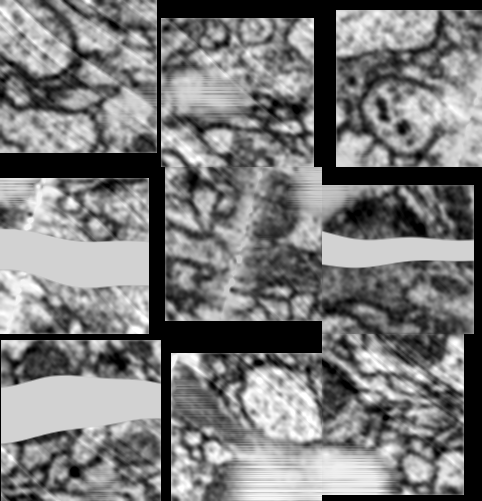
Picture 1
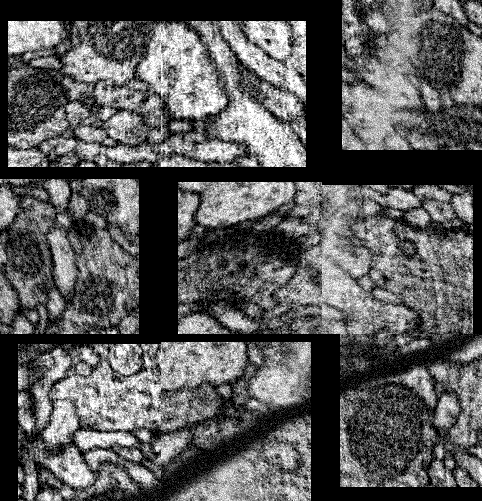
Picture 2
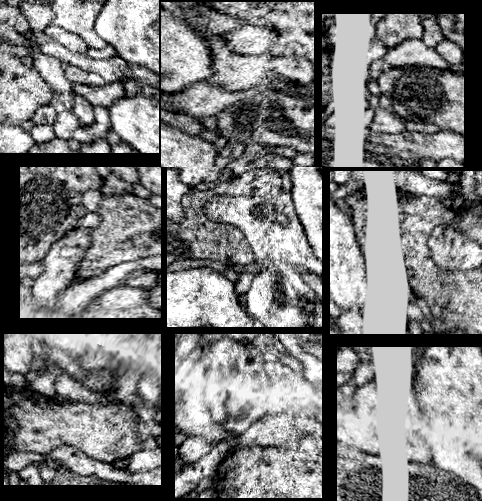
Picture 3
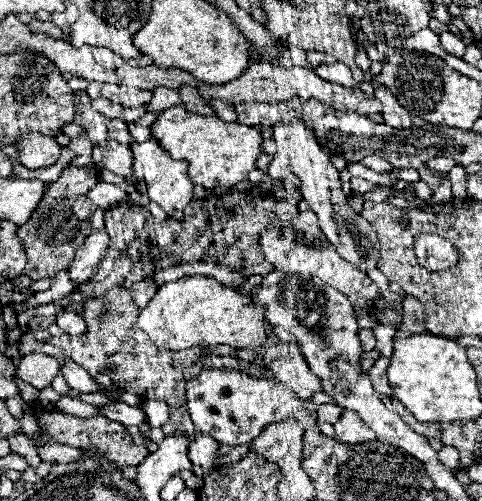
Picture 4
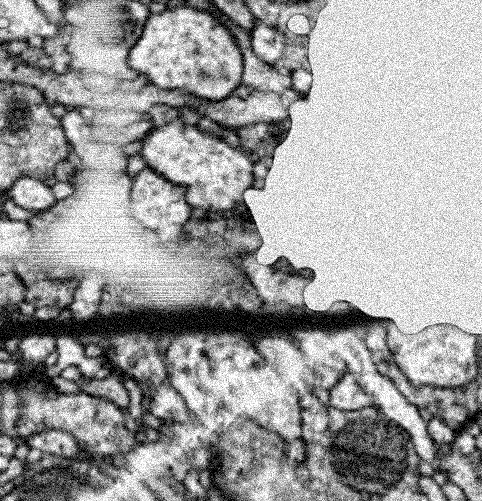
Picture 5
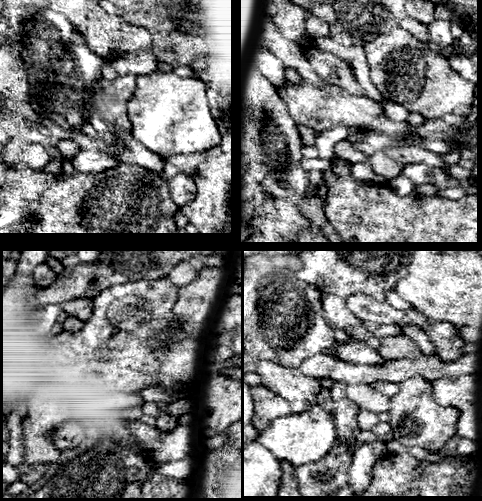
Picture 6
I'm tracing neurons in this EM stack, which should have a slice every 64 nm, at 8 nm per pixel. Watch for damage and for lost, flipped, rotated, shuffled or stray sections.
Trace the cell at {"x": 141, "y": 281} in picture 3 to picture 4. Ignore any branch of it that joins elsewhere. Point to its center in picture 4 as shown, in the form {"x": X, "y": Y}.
{"x": 143, "y": 291}

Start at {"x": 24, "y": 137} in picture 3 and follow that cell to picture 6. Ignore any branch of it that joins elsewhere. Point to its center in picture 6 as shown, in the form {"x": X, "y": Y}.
{"x": 290, "y": 384}

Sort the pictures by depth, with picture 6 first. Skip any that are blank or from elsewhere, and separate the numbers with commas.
6, 2, 1, 4, 5, 3

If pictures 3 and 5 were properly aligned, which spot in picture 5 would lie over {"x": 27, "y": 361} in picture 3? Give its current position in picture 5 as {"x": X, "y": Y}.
{"x": 49, "y": 345}

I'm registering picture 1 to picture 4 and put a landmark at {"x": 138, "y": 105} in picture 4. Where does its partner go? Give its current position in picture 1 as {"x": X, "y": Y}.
{"x": 440, "y": 423}

